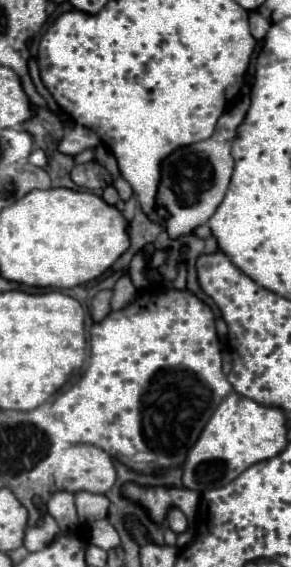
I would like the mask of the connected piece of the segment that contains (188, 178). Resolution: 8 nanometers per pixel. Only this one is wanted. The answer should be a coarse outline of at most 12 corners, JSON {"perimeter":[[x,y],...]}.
{"perimeter":[[245,90],[211,138],[161,162],[155,204],[171,238],[191,234],[221,204]]}

